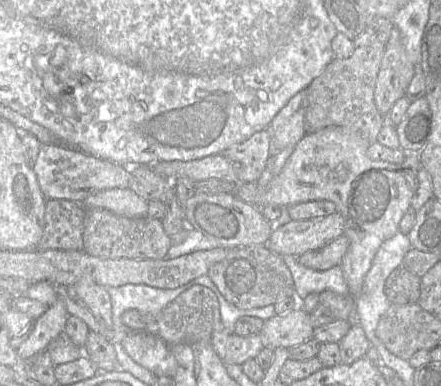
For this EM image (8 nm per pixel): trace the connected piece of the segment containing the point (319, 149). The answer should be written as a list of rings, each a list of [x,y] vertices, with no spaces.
[[[330,126],[314,133],[305,134],[295,145],[293,153],[287,159],[281,172],[274,176],[268,186],[261,188],[256,182],[239,183],[235,196],[245,203],[261,208],[268,204],[283,208],[316,200],[328,200],[335,204],[344,220],[344,234],[349,239],[348,250],[341,261],[341,268],[349,294],[356,297],[361,293],[363,282],[373,258],[382,243],[399,231],[399,224],[411,205],[411,200],[418,187],[417,173],[421,167],[416,156],[405,157],[401,163],[373,161],[367,156],[369,141],[360,133],[340,126]]]

